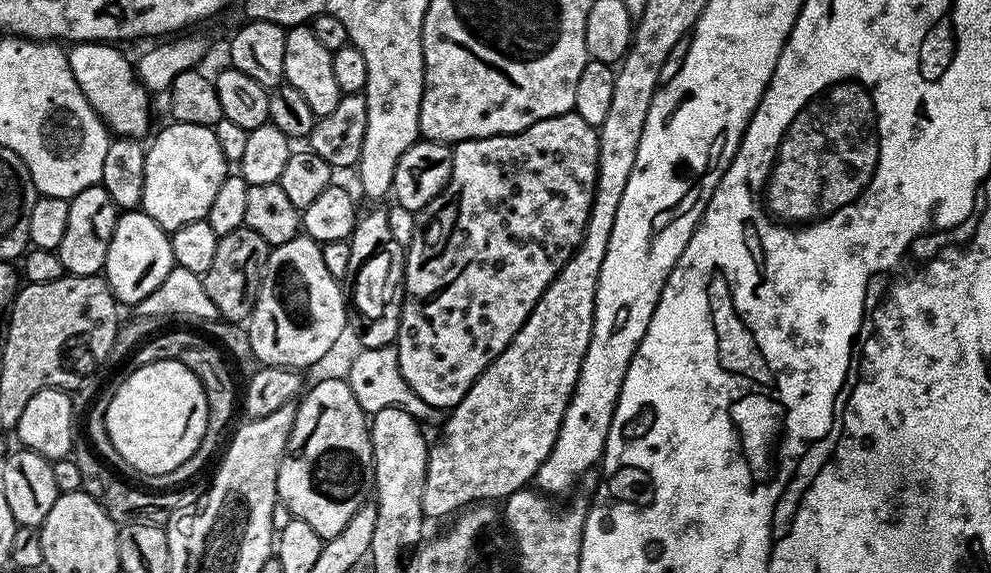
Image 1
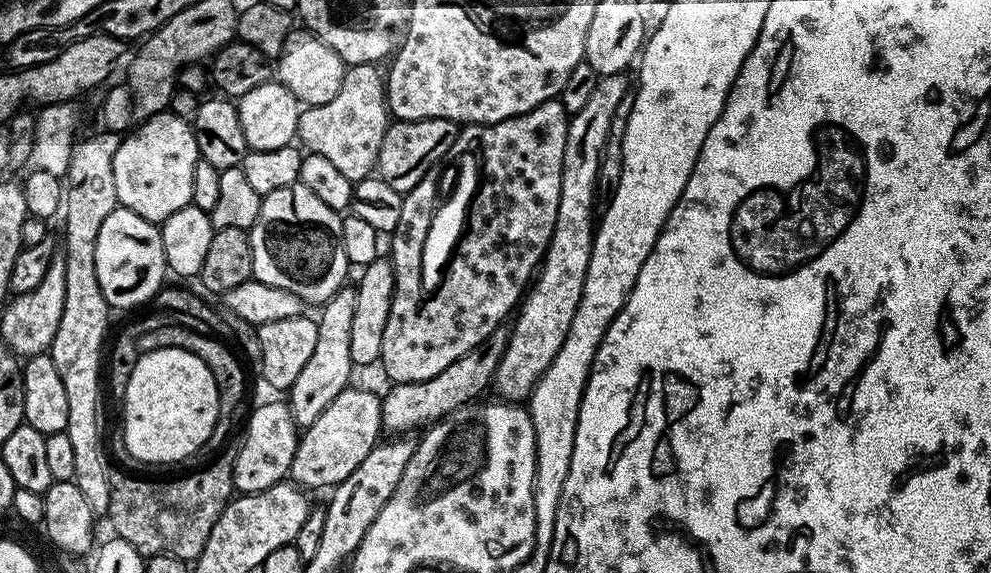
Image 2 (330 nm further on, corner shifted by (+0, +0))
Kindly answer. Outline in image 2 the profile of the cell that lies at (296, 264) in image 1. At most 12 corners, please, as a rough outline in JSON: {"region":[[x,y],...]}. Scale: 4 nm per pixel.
{"region":[[302,183],[260,201],[252,274],[305,305],[345,287],[342,216]]}

